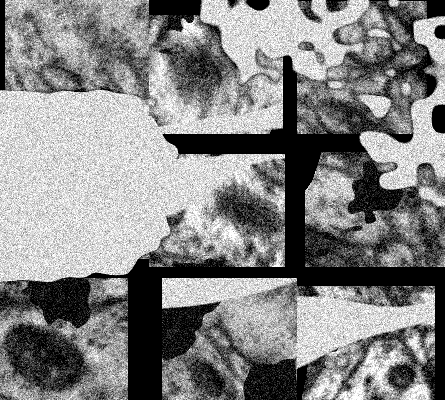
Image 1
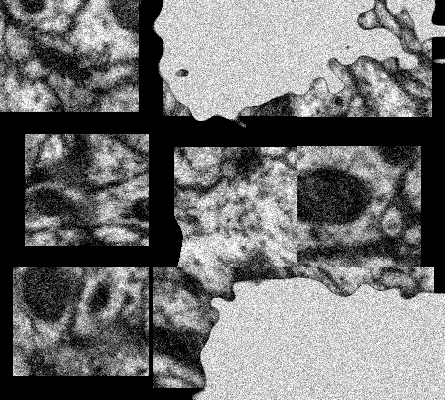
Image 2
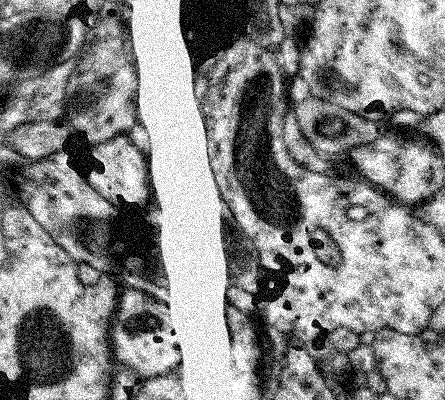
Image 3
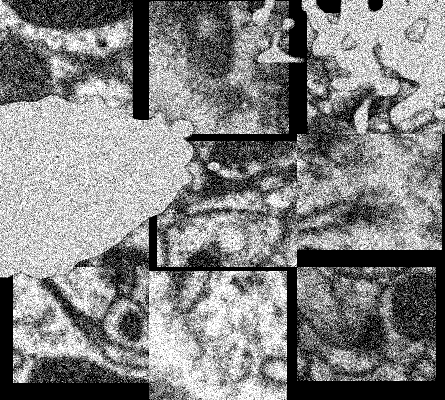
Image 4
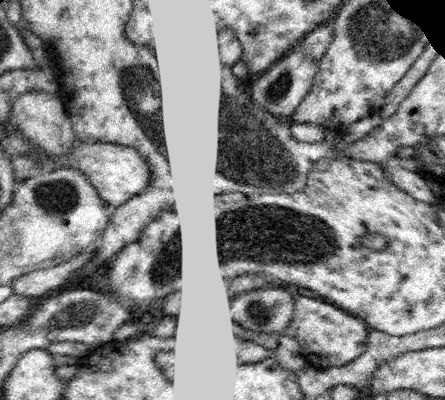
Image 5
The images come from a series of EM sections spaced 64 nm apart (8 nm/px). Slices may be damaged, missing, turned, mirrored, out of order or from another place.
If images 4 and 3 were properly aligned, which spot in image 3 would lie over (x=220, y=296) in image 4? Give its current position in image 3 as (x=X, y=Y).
(x=419, y=290)

